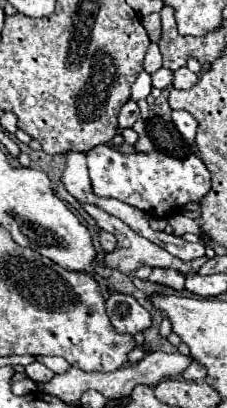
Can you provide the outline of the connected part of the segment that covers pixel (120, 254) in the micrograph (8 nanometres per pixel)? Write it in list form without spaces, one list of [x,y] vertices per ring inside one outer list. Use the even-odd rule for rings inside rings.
[[[83,204],[85,206],[85,210],[89,212],[89,216],[91,218],[95,218],[97,220],[97,226],[99,228],[107,228],[107,232],[111,232],[111,234],[117,234],[117,248],[115,248],[115,252],[111,252],[111,254],[107,254],[105,256],[105,264],[107,266],[111,266],[111,268],[117,268],[117,270],[121,270],[123,274],[133,274],[137,268],[141,268],[141,266],[151,266],[151,268],[173,268],[173,270],[177,270],[177,272],[181,272],[181,274],[185,274],[185,276],[191,276],[191,274],[197,274],[197,270],[207,262],[207,256],[203,256],[203,258],[195,258],[193,262],[185,262],[185,260],[179,260],[179,258],[175,258],[173,254],[169,254],[167,250],[163,250],[161,246],[157,246],[157,244],[153,244],[153,242],[149,242],[147,238],[141,238],[137,232],[133,232],[127,224],[123,224],[119,218],[113,218],[111,214],[105,214],[101,208],[97,208],[97,206],[91,206],[91,204]]]

